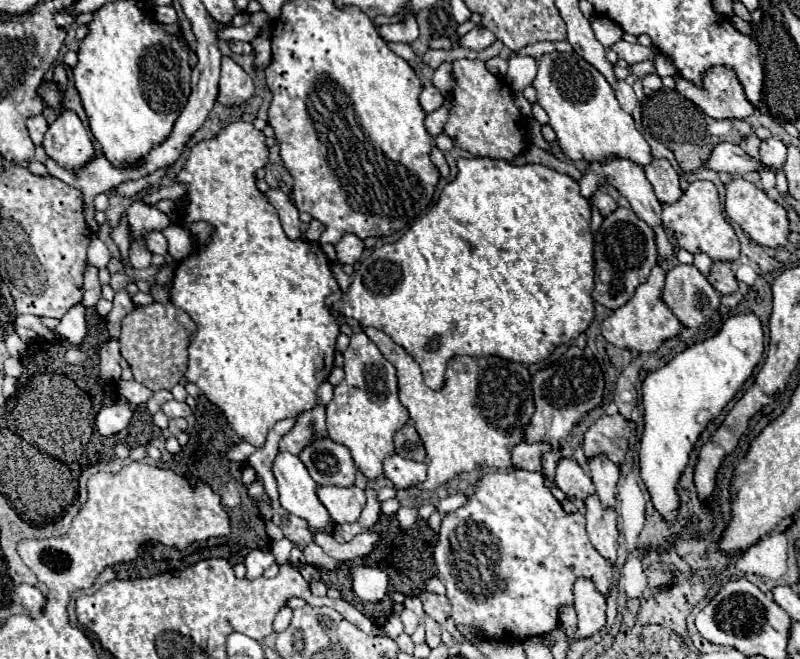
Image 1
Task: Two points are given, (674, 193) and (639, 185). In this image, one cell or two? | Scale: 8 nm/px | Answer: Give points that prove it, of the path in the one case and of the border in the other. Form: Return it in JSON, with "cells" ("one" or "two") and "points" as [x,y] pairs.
{"cells":"two","points":[[643,166],[644,173],[646,173],[648,181],[652,183],[654,193],[656,194],[656,197],[661,201],[662,204]]}

